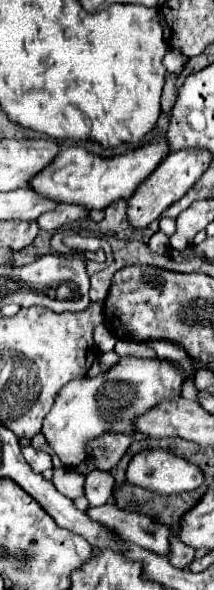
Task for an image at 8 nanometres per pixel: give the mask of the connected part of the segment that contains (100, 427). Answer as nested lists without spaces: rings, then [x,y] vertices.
[[[122,357],[114,367],[98,377],[74,379],[58,393],[56,403],[44,419],[42,433],[48,439],[54,453],[60,457],[64,467],[78,467],[86,457],[86,447],[106,435],[122,433],[128,437],[136,435],[134,421],[154,405],[180,397],[184,377],[170,361],[160,359],[138,359]]]

